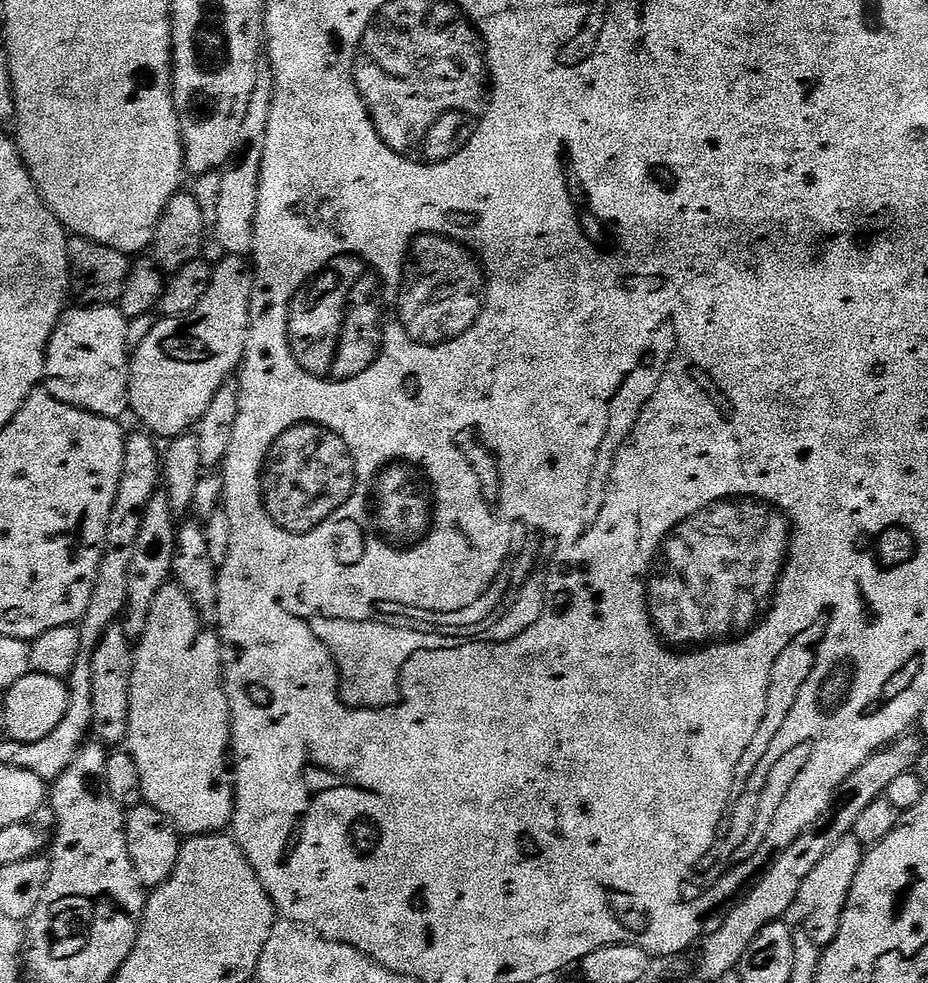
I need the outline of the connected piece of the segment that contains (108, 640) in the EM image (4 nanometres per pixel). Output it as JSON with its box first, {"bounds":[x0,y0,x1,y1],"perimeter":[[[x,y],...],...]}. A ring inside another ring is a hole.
{"bounds":[92,626,136,746],"perimeter":[[[123,626],[106,630],[100,645],[92,652],[92,689],[94,690],[94,718],[92,732],[95,739],[105,746],[120,746],[128,739],[130,718],[130,682],[136,653],[133,637]]]}

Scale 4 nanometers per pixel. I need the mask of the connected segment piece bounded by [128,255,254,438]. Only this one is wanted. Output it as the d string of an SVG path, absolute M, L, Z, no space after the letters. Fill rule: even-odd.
M225 255L214 264L212 281L202 302L193 312L183 316L164 316L152 325L150 334L135 345L128 365L128 402L131 411L145 424L149 433L171 438L191 433L199 424L202 414L227 380L243 365L248 352L248 336L252 332L254 303L254 272L243 256Z

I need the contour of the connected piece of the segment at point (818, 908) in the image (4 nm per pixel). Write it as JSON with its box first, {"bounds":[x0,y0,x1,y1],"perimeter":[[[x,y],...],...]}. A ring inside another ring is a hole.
{"bounds":[795,835,866,946],"perimeter":[[[854,835],[842,838],[842,842],[837,842],[814,870],[810,870],[810,875],[806,877],[806,882],[802,882],[802,890],[798,890],[795,911],[800,912],[802,931],[810,934],[810,938],[815,944],[827,946],[834,942],[838,934],[840,919],[846,906],[846,898],[850,898],[850,886],[854,886],[854,878],[858,875],[858,866],[862,866],[866,846],[858,842]]]}

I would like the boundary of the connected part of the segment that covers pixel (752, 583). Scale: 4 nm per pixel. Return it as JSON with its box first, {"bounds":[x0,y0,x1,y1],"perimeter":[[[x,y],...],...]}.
{"bounds":[648,498,789,646],"perimeter":[[[755,498],[717,502],[683,520],[662,545],[664,565],[660,573],[658,568],[648,580],[648,612],[657,632],[672,646],[707,646],[751,632],[776,595],[776,585],[786,568],[789,543],[787,515],[771,503]]]}

